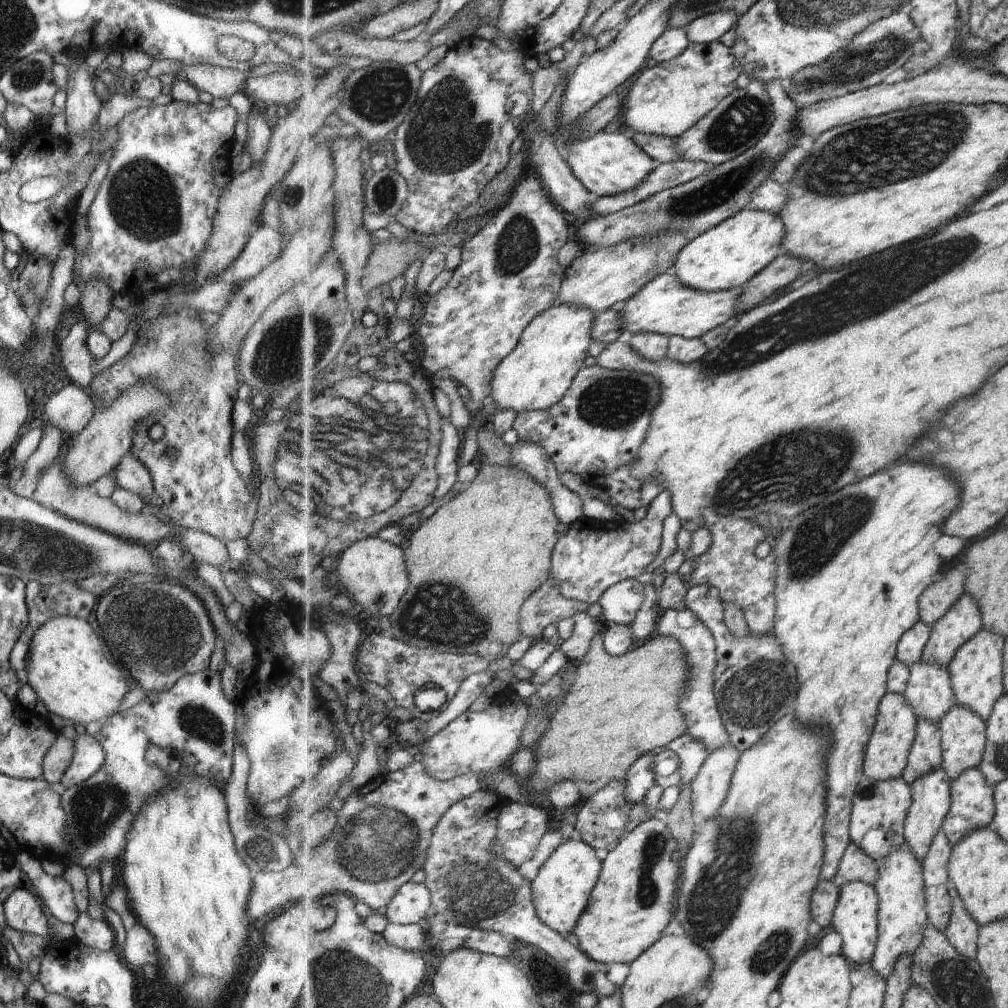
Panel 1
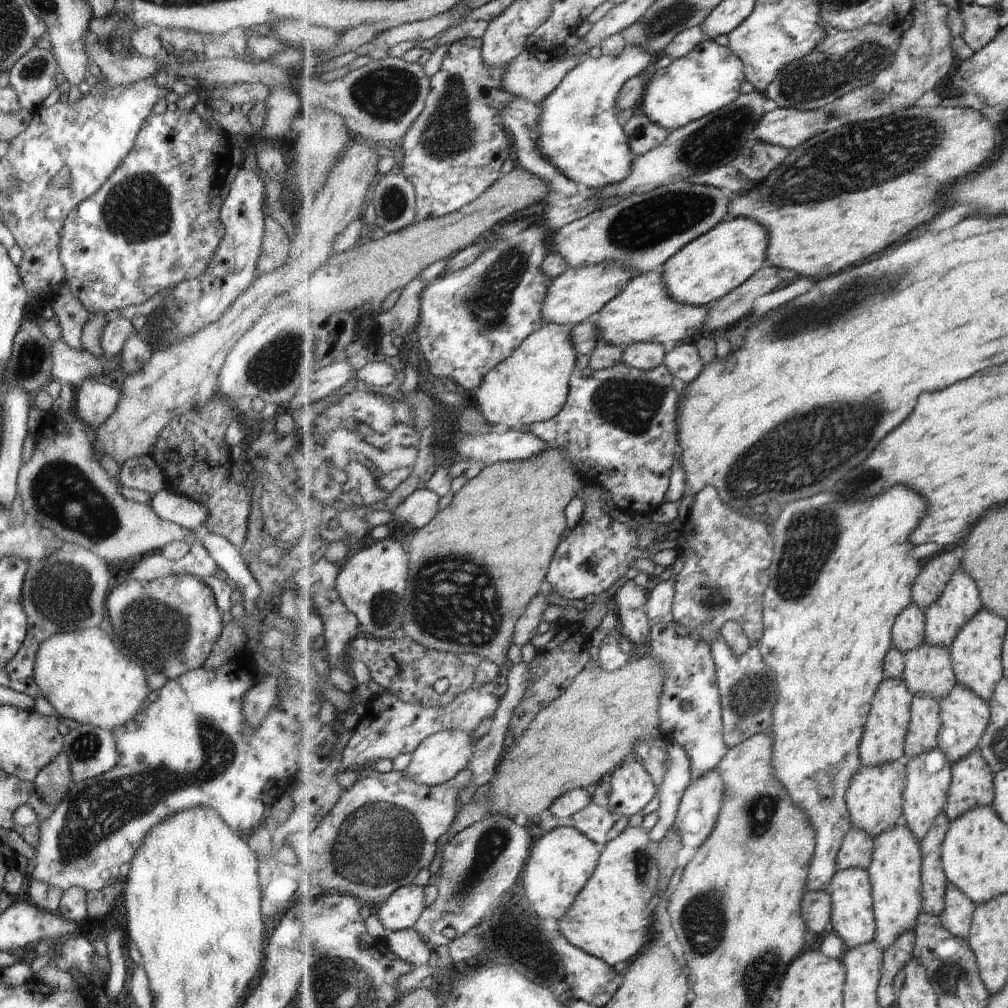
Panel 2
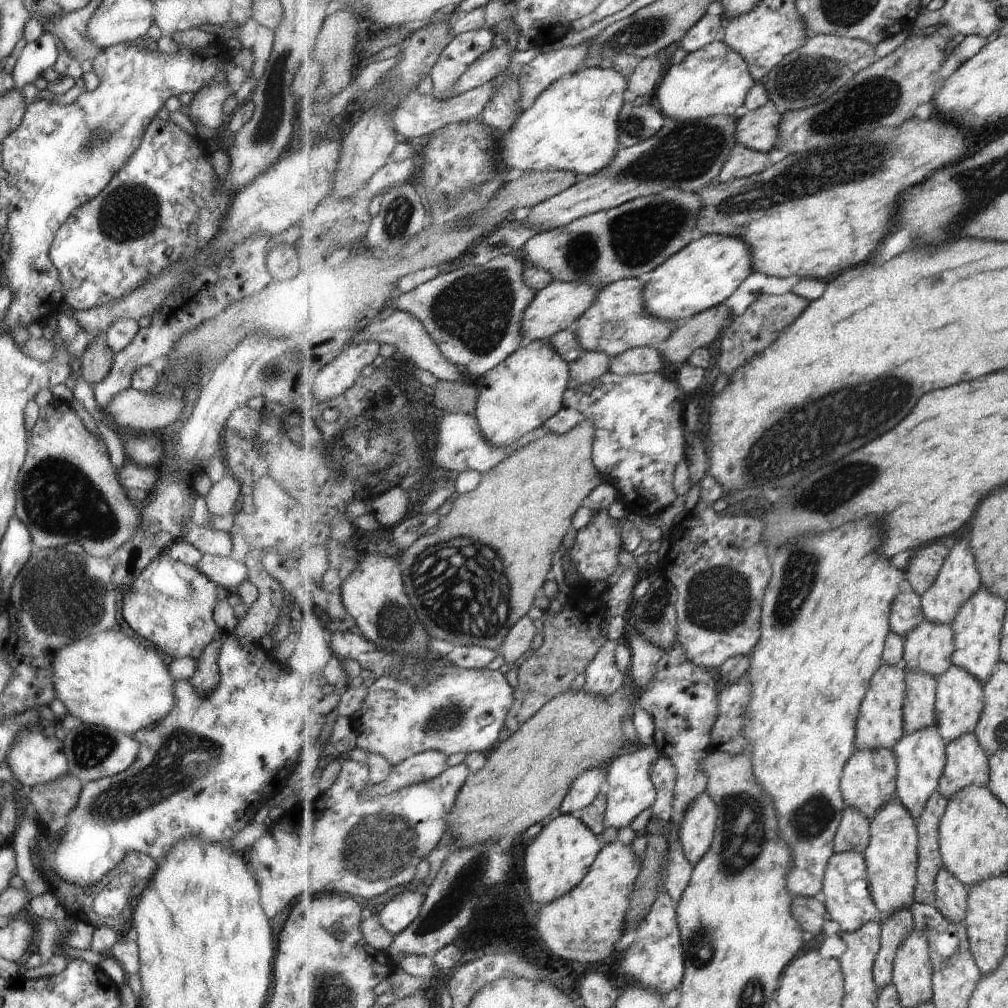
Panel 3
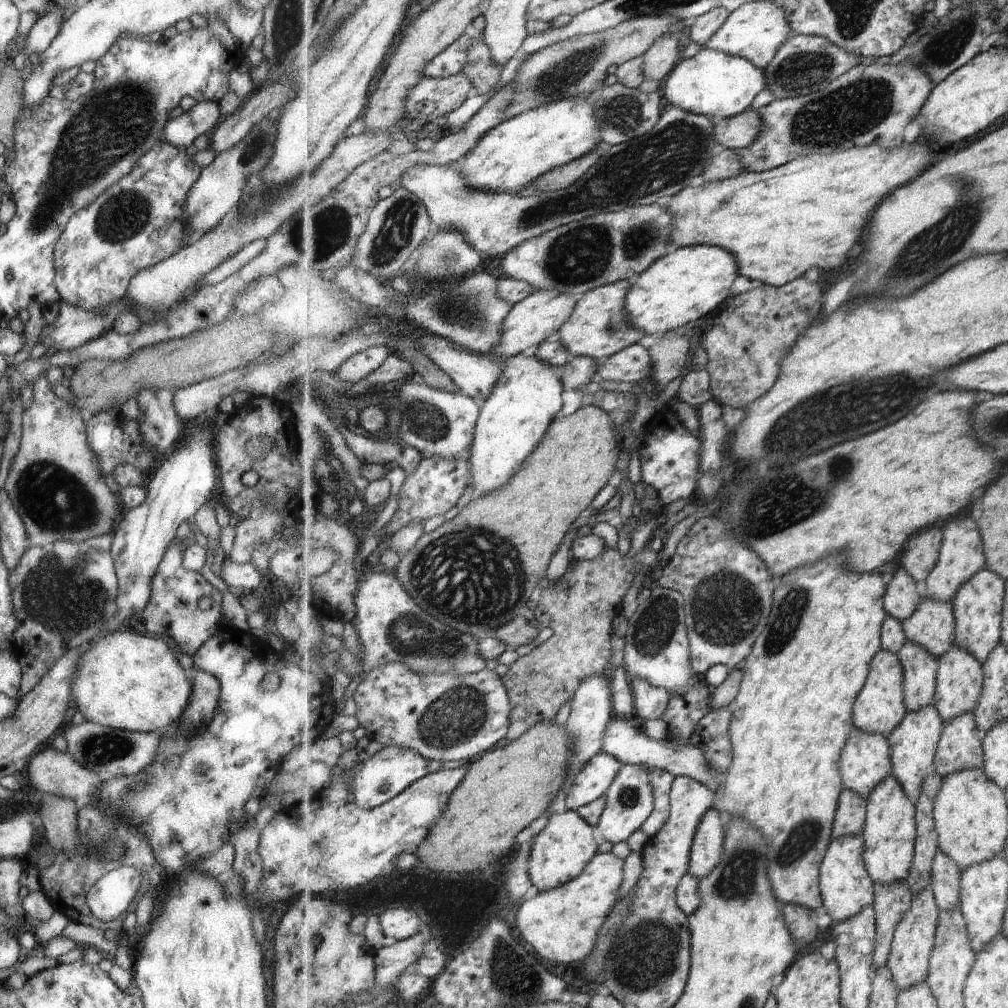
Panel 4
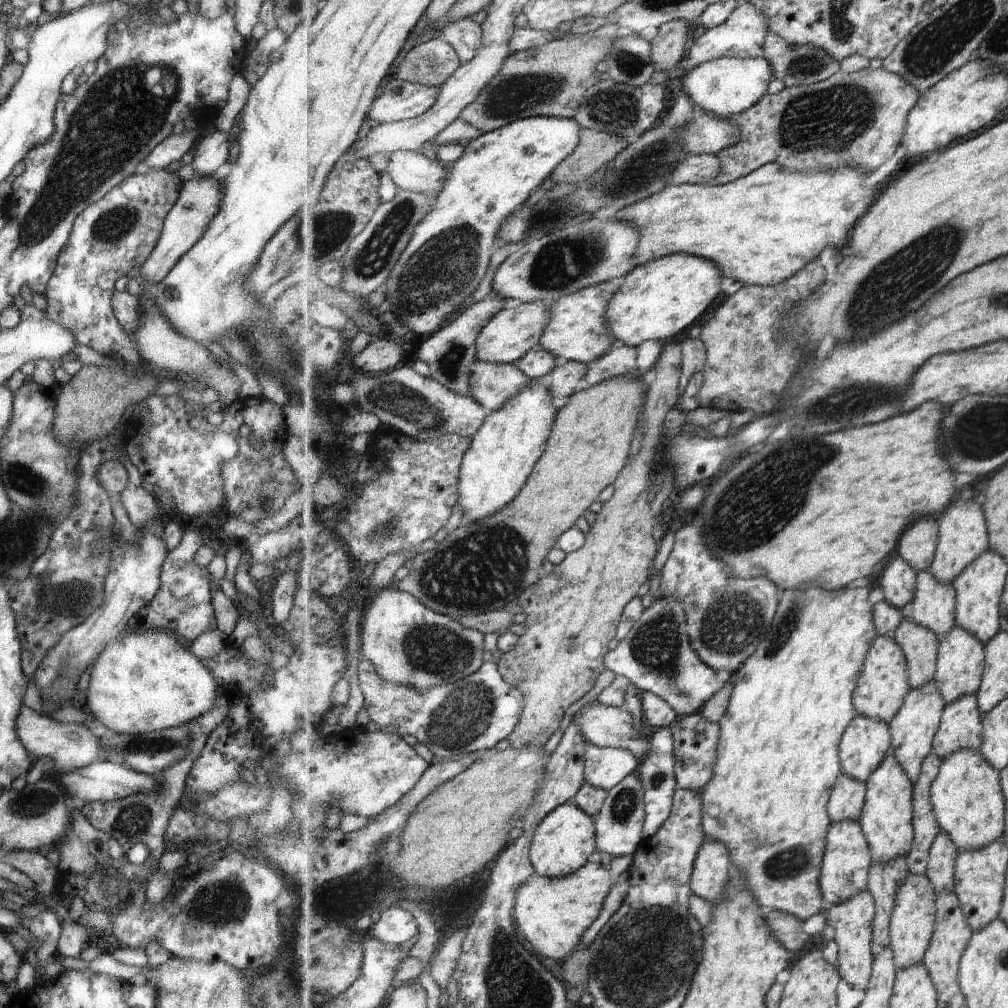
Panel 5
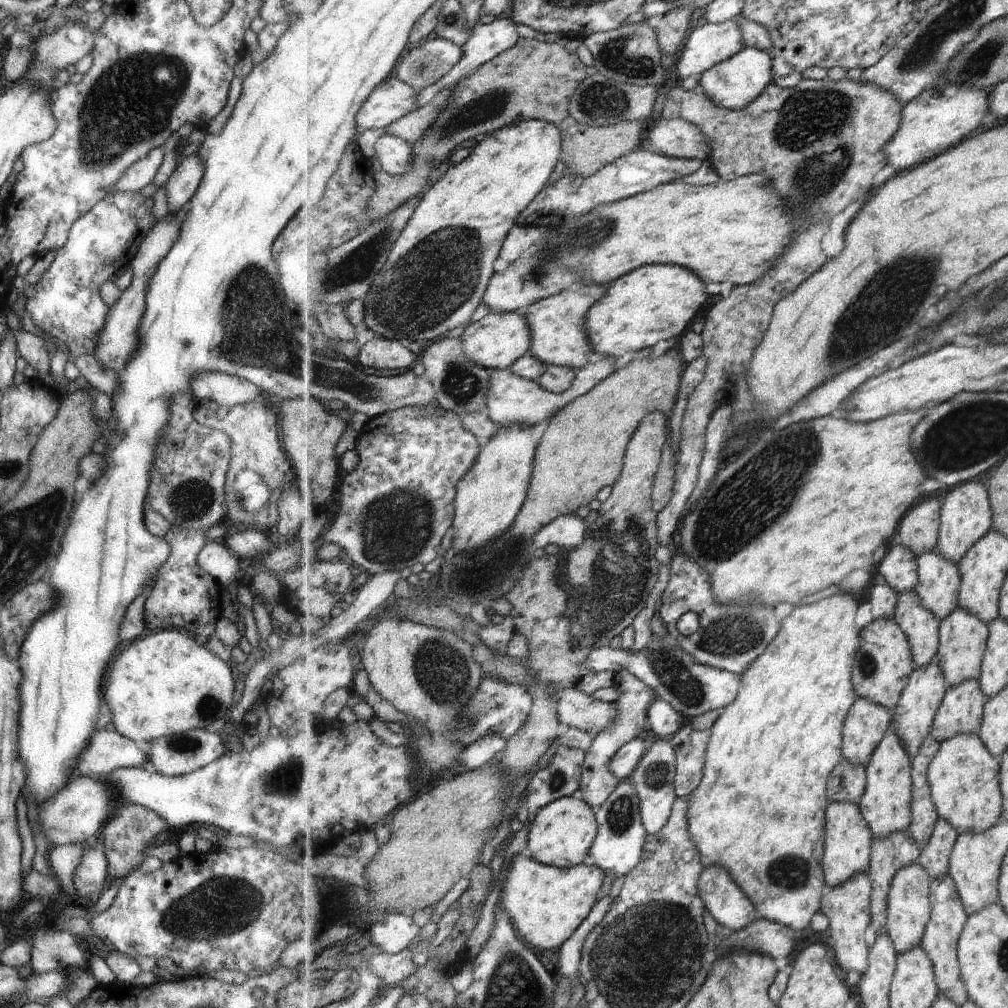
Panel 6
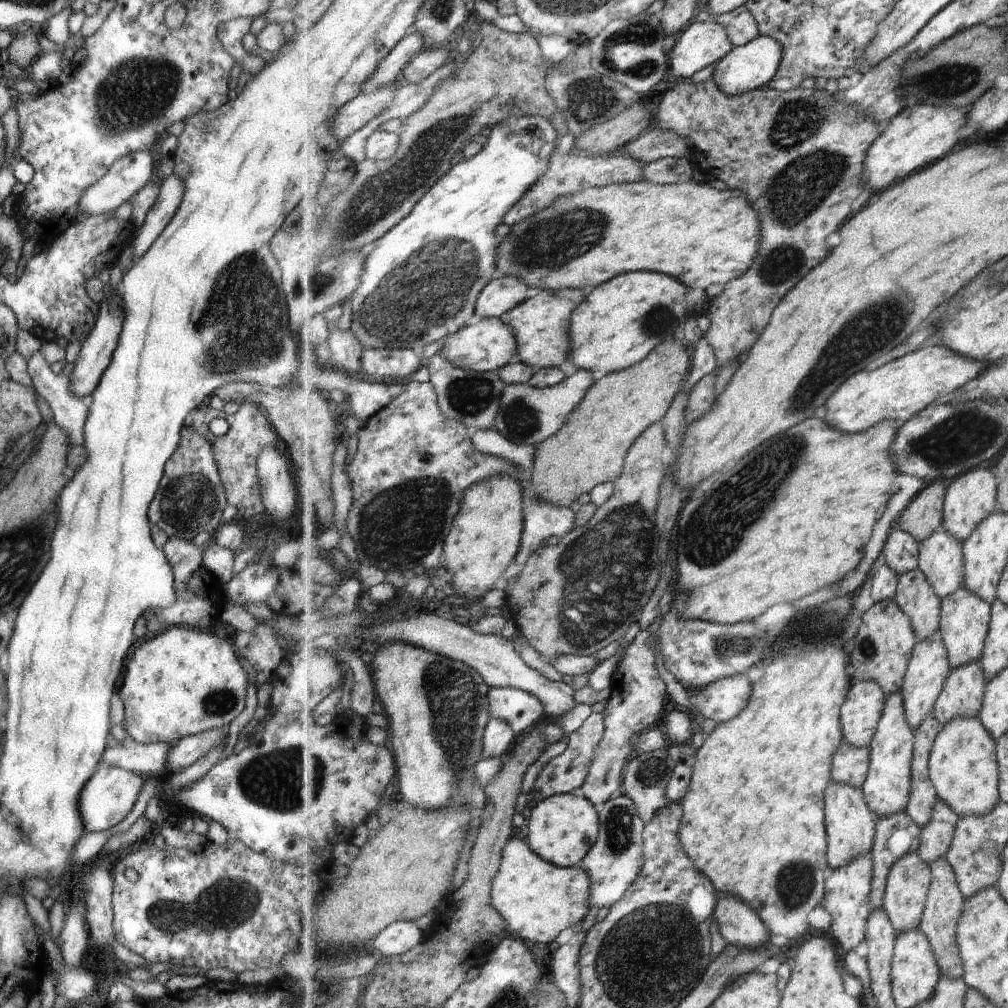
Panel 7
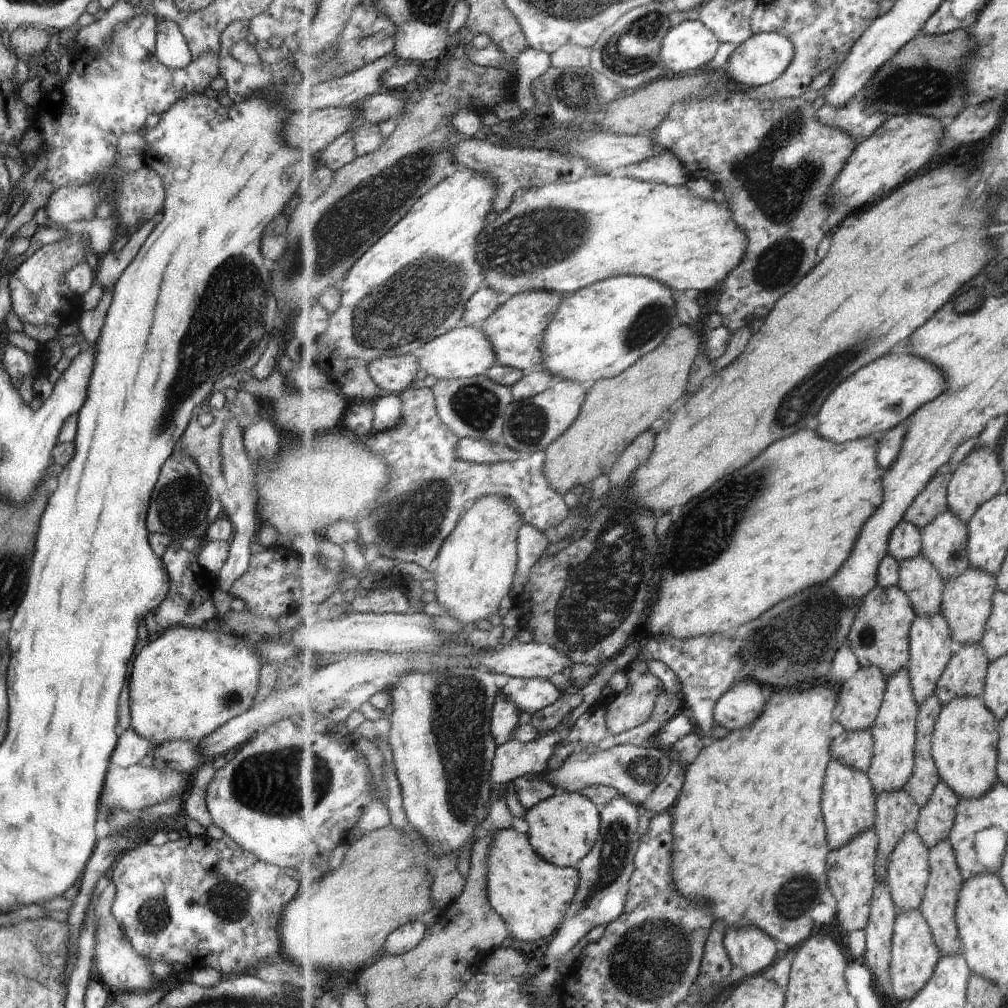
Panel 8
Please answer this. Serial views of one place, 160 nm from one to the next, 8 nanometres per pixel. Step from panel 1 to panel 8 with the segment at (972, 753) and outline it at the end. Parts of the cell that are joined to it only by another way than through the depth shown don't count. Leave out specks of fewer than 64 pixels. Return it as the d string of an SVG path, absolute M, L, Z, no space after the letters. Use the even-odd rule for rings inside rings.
M970 567L965 574L953 578L946 583L944 602L941 604L942 614L951 626L956 645L977 644L983 640L985 626L993 611L993 596L996 594L997 580L993 574L985 570Z

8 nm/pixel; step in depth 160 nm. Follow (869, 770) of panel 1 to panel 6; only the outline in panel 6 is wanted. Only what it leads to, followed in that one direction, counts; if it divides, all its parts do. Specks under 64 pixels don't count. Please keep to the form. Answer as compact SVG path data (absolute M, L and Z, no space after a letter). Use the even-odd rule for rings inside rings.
M893 618L873 620L861 632L860 652L852 670L857 696L893 711L907 688L912 672L916 670L912 646L905 631Z

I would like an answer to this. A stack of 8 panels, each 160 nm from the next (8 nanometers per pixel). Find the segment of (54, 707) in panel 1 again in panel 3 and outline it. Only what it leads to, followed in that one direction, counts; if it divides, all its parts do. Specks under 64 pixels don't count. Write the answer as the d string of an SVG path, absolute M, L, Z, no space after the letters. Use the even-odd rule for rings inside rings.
M117 627L81 638L62 646L53 655L50 669L53 671L52 685L55 698L58 698L66 712L79 718L81 723L101 725L108 729L133 734L141 727L149 726L163 718L172 707L172 682L167 674L167 666L158 650L145 648L122 634Z

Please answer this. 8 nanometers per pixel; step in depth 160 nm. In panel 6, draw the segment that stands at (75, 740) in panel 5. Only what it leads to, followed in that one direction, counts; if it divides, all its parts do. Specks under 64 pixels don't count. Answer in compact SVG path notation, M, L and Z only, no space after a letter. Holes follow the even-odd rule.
M95 729L75 762L83 776L101 776L114 768L148 767L144 746L115 731Z

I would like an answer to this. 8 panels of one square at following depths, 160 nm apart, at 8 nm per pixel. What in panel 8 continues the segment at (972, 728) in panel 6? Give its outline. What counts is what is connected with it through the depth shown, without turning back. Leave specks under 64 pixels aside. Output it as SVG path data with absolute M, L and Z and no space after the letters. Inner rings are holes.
M981 642L956 646L953 658L937 684L941 705L953 698L983 697L989 667L988 655Z

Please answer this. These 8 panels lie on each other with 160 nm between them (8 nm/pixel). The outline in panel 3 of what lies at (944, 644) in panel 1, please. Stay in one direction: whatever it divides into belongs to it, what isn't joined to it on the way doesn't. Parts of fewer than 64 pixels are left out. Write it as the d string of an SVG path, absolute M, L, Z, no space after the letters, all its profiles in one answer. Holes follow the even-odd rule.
M965 533L950 543L948 560L941 569L935 584L922 596L922 609L926 619L932 623L951 625L957 613L968 604L968 600L983 586L982 576Z

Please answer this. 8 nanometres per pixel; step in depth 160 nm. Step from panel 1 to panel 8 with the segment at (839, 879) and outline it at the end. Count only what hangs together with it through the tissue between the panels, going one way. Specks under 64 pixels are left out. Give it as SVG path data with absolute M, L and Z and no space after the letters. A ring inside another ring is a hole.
M873 728L867 730L845 730L832 740L831 754L849 768L868 772L874 756Z

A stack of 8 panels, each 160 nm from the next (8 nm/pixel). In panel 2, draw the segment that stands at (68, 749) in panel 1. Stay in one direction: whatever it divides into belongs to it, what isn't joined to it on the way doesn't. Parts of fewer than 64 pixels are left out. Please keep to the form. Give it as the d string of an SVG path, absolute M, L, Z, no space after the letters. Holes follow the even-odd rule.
M59 751L32 781L41 802L54 806L66 796L72 784L70 762L66 754Z

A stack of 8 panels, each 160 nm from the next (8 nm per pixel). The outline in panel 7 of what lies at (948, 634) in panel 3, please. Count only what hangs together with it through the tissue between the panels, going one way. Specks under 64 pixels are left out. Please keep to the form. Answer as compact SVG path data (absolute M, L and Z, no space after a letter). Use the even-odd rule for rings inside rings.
M945 529L920 543L918 563L942 601L964 586L964 543Z

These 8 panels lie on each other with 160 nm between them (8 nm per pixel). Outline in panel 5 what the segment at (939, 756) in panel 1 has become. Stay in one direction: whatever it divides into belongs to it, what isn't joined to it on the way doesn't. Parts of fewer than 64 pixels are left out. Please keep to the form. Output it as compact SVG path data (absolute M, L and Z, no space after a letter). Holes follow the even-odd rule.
M904 619L892 637L908 658L910 686L920 689L933 682L936 678L941 638L931 629L907 619Z

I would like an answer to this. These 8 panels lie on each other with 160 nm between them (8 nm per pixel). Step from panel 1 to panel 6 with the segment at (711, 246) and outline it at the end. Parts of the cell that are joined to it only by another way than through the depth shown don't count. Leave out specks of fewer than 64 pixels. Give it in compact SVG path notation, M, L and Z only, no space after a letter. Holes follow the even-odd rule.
M671 263L645 265L618 278L588 312L588 335L597 356L619 360L625 353L681 336L709 300L705 284L689 267Z

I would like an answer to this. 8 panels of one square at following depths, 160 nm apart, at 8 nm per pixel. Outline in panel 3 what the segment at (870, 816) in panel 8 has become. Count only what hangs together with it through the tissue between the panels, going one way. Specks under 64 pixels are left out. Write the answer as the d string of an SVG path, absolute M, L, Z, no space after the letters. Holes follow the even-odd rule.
M835 853L828 864L824 878L824 889L821 892L822 901L830 914L831 921L837 921L842 931L857 932L868 922L881 920L882 916L872 895L871 882L868 877L868 866L863 853Z

